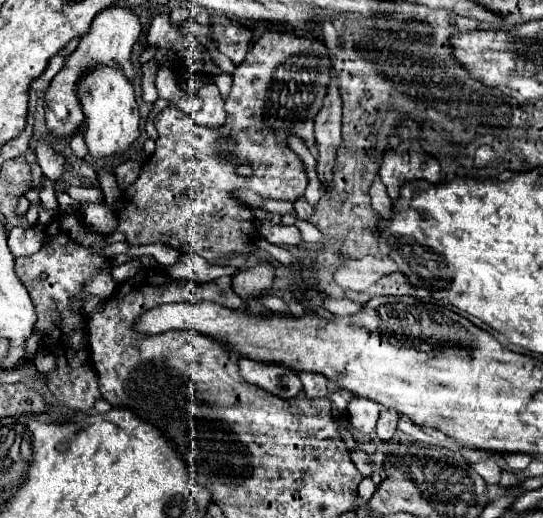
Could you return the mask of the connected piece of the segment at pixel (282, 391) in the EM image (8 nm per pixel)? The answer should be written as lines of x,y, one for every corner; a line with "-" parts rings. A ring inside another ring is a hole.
239,359
241,377
267,393
273,393
283,399
293,399
303,391
303,383
295,371
285,369
283,365
265,365
251,359

